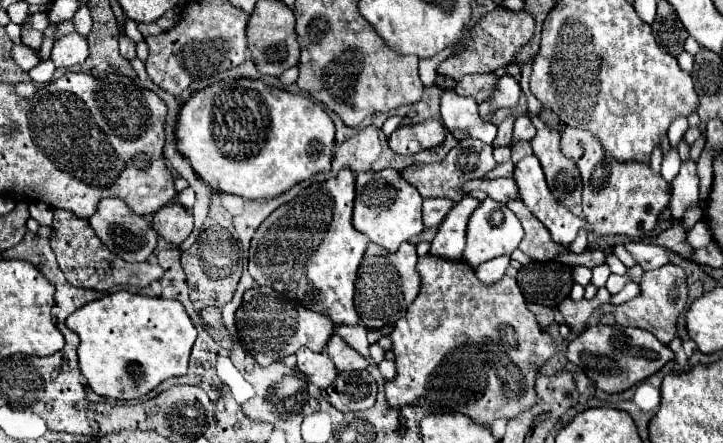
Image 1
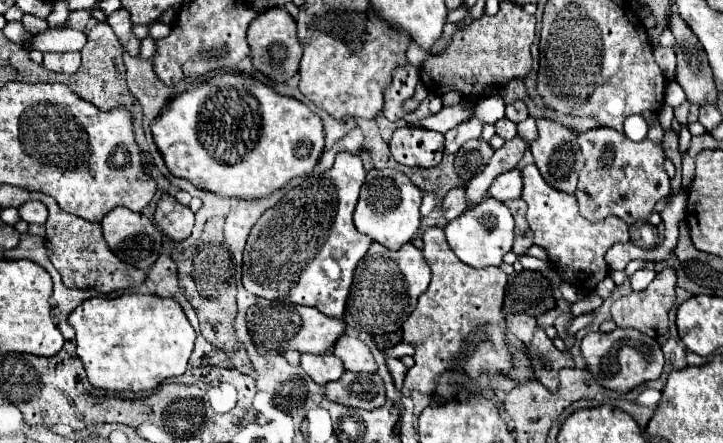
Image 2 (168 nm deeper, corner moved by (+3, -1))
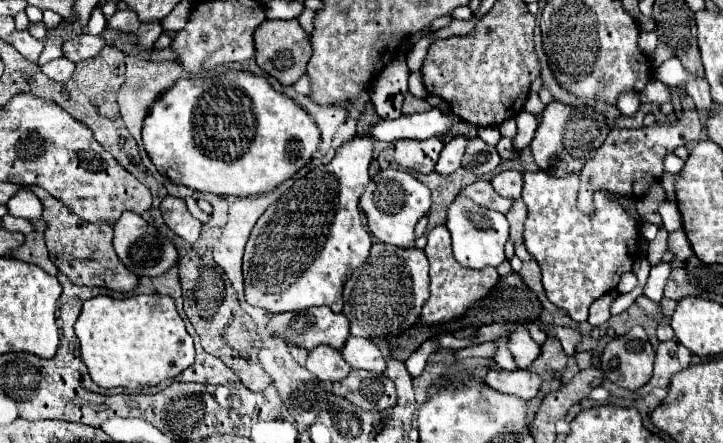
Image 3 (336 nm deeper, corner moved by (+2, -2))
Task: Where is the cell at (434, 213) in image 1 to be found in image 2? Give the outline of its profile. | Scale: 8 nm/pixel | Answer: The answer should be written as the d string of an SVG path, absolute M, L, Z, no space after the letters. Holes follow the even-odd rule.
M456 187L452 191L448 191L448 195L442 201L442 215L452 221L456 217L460 217L466 211L466 197L464 197L464 187Z

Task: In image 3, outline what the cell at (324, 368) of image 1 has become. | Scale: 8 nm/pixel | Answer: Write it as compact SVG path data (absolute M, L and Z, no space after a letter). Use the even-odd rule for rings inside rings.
M323 344L323 346L317 346L309 352L307 370L311 374L315 374L319 380L337 382L337 380L343 380L349 374L351 366L343 360L339 350Z

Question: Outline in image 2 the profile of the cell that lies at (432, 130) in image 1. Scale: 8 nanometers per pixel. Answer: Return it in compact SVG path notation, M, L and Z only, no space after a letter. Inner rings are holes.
M414 125L398 127L390 139L390 153L402 165L434 167L440 163L440 159L444 155L444 135L438 131L426 131L424 127L414 127Z

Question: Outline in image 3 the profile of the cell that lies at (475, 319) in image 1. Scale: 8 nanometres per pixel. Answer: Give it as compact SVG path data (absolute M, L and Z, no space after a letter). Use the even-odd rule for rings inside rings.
M435 226L427 234L427 260L431 264L431 298L427 300L423 312L421 312L421 322L435 326L435 324L445 324L451 322L453 318L465 314L477 300L485 298L487 292L493 288L493 284L499 280L499 274L495 268L481 268L481 270L467 270L457 264L451 252L451 236L447 226Z

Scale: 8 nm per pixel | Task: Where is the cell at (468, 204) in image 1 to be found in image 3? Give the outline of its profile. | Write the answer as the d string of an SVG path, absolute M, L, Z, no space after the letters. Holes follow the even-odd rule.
M521 112L517 114L517 136L515 136L515 148L517 150L523 150L531 140L533 140L533 134L537 130L537 118L529 112Z

